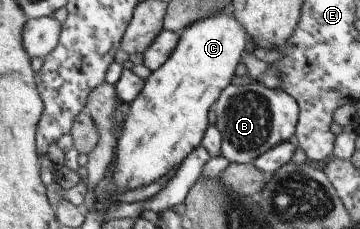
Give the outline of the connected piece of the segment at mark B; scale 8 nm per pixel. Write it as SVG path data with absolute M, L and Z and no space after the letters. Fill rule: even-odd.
M260 80L239 86L230 84L223 90L215 107L216 126L224 138L221 156L231 163L249 164L281 142L295 139L300 121L300 106L286 90L271 89Z

